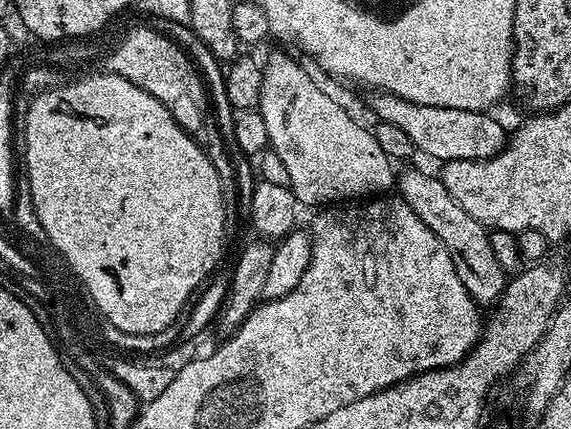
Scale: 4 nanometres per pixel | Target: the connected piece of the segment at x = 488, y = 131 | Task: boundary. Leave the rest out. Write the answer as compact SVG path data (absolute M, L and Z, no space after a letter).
M378 91L373 100L373 112L382 124L399 126L399 130L407 133L407 138L411 138L414 149L418 153L430 156L433 160L444 162L446 160L490 160L495 154L499 154L506 146L507 131L496 120L489 116L488 111L476 112L475 110L455 110L451 106L423 106L419 102L407 102L405 98L399 98L390 92Z

